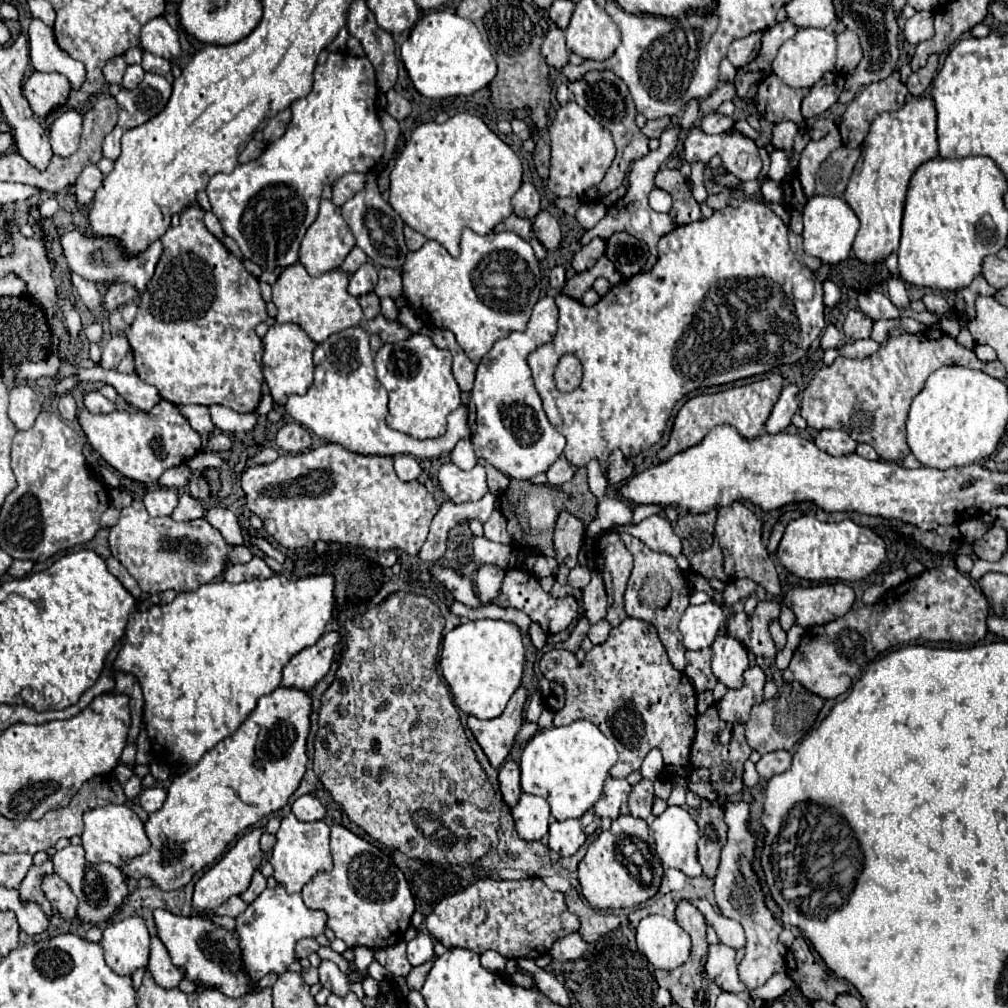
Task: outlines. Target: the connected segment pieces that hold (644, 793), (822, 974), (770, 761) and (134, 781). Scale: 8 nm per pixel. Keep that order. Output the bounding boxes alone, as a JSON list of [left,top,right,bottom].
[[630,779,654,819],[786,937,848,1003],[756,751,792,779],[124,777,142,801]]

